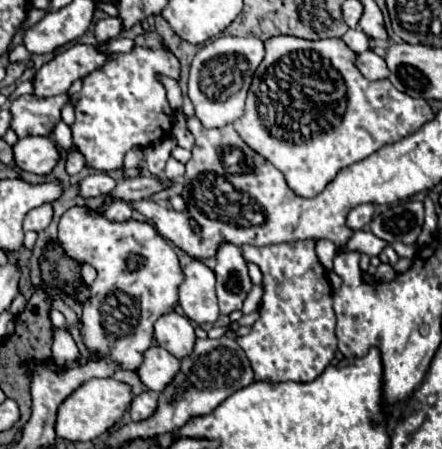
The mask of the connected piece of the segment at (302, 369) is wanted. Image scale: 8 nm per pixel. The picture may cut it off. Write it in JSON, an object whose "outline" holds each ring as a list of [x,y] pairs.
{"outline":[[[299,240],[291,244],[241,246],[243,258],[255,262],[263,272],[265,294],[259,320],[237,344],[245,350],[255,380],[263,382],[313,382],[331,362],[337,350],[335,312],[331,310],[331,286],[325,268],[317,260],[315,242]]]}

